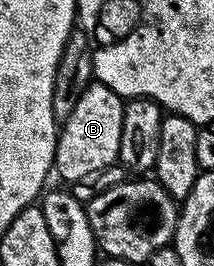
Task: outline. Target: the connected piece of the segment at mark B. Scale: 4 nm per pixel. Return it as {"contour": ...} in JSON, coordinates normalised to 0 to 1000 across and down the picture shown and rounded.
{"contour":[[[463,308],[416,316],[411,335],[364,368],[346,414],[318,451],[294,455],[262,530],[257,643],[280,643],[299,684],[379,677],[407,662],[435,662],[458,639],[547,613],[561,579],[561,523],[570,519],[570,444],[579,440],[584,380],[514,323]]]}

